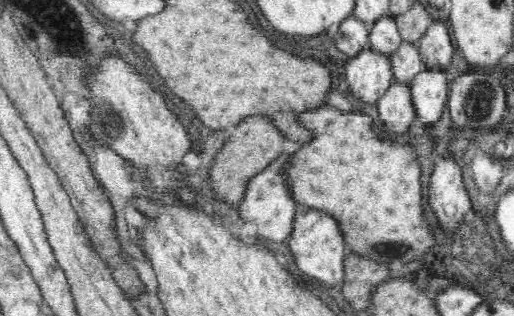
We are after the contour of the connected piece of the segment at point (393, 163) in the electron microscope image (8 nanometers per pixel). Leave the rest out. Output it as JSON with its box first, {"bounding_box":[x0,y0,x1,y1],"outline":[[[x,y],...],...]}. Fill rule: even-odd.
{"bounding_box":[284,108,437,264],"outline":[[[317,108],[317,110],[313,110],[313,111],[304,111],[303,114],[297,115],[296,118],[298,118],[301,125],[316,132],[316,137],[311,142],[307,142],[309,143],[309,146],[307,146],[305,150],[301,150],[301,152],[297,152],[297,156],[294,156],[294,154],[293,156],[291,156],[291,160],[289,160],[289,164],[287,164],[287,167],[291,167],[291,174],[286,174],[286,168],[285,168],[284,176],[286,176],[286,182],[288,182],[288,190],[290,190],[290,196],[292,200],[295,200],[296,205],[299,205],[301,209],[319,210],[321,213],[331,214],[332,217],[335,217],[336,222],[338,222],[340,232],[344,234],[344,244],[347,245],[347,248],[349,248],[350,253],[363,255],[363,257],[365,258],[368,258],[368,259],[371,259],[380,263],[391,263],[391,262],[394,262],[394,260],[397,260],[404,264],[409,261],[421,260],[421,258],[424,258],[424,256],[428,252],[431,252],[431,250],[435,248],[435,242],[437,242],[437,232],[435,232],[435,225],[431,225],[431,219],[429,217],[425,217],[424,215],[423,168],[421,167],[421,161],[419,161],[419,154],[417,153],[417,148],[415,147],[415,145],[413,145],[412,143],[392,140],[392,138],[391,139],[383,138],[381,135],[377,133],[377,130],[375,130],[375,126],[372,125],[372,118],[363,112],[347,113],[340,110],[335,110],[335,108]]]}

